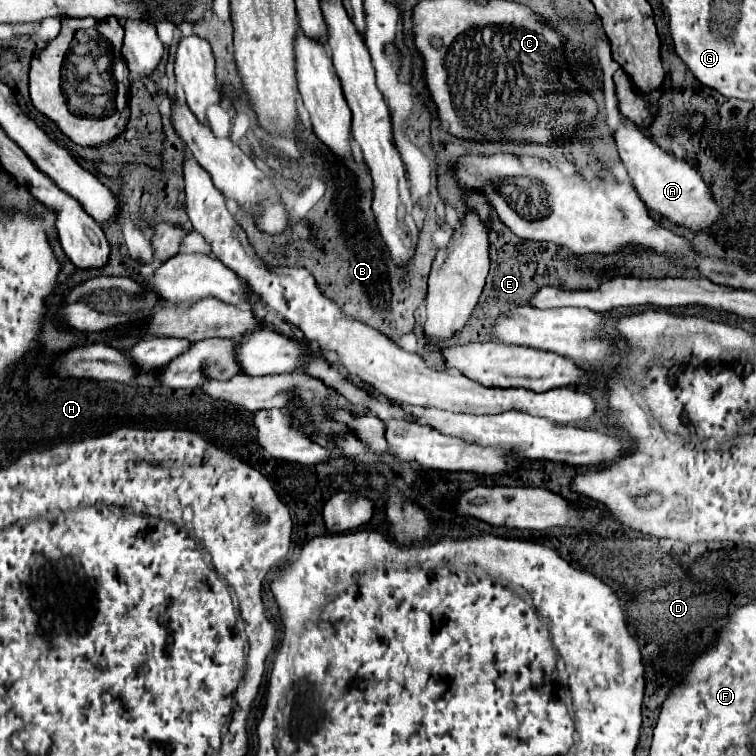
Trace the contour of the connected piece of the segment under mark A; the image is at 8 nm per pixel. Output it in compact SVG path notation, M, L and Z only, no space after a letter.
M629 120L619 122L619 126L613 132L613 138L615 138L619 158L625 164L639 198L645 202L649 210L655 210L661 216L669 218L671 222L679 226L687 226L691 230L703 230L717 224L719 208L707 184L703 182L701 174L693 166L661 150Z

